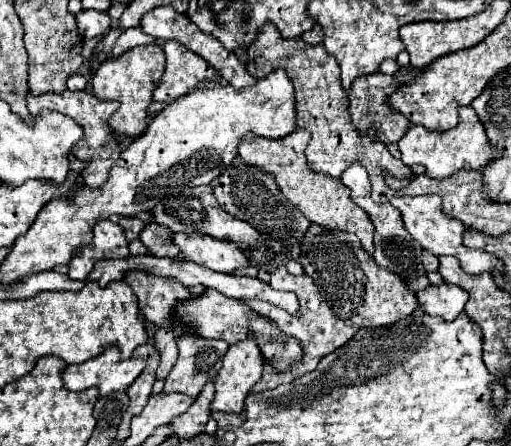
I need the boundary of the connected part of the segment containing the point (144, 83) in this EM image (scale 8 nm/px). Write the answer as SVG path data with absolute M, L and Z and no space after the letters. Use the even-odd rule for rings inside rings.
M157 43L151 45L141 45L135 49L129 49L127 53L115 57L115 59L107 59L105 63L101 63L95 69L95 75L91 75L91 91L97 99L115 99L119 103L119 109L109 117L109 127L113 131L125 133L129 137L139 137L147 123L147 107L153 101L153 87L157 85L157 79L163 75L165 71L165 53L163 47Z

